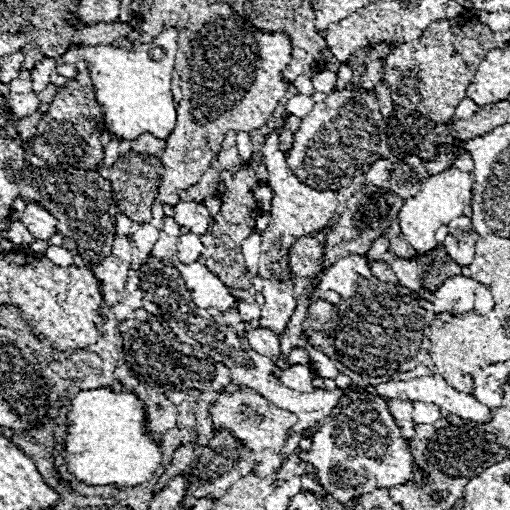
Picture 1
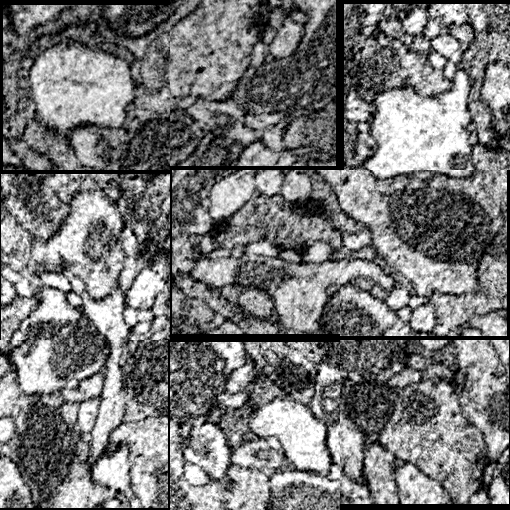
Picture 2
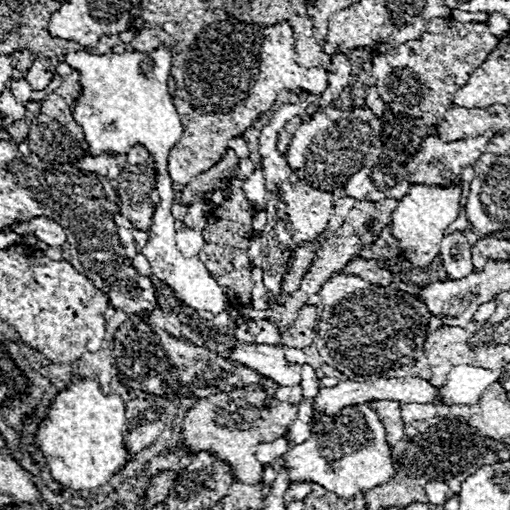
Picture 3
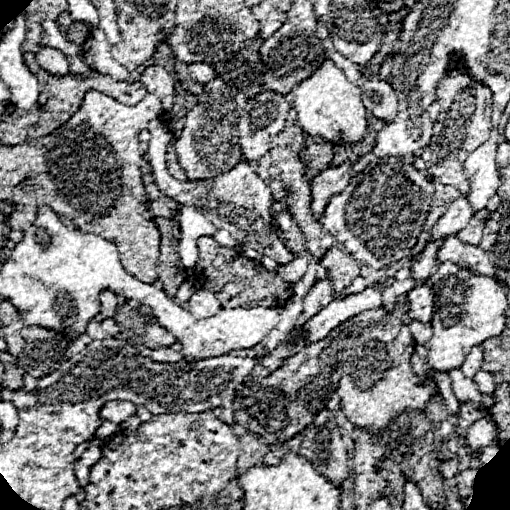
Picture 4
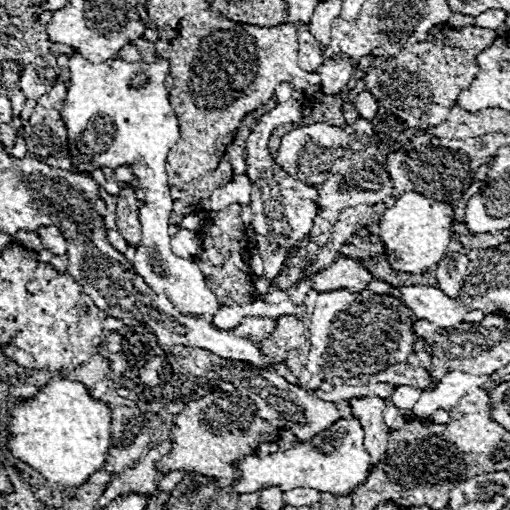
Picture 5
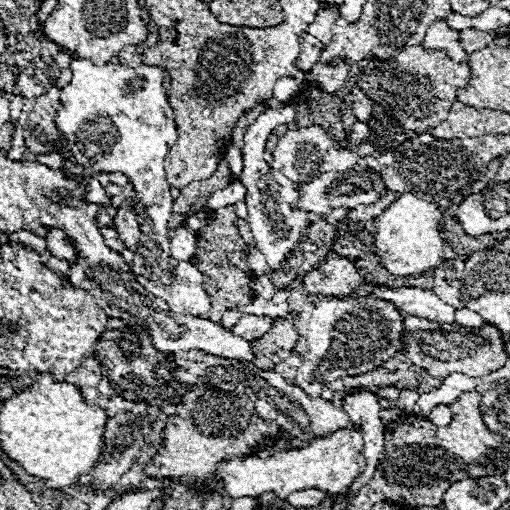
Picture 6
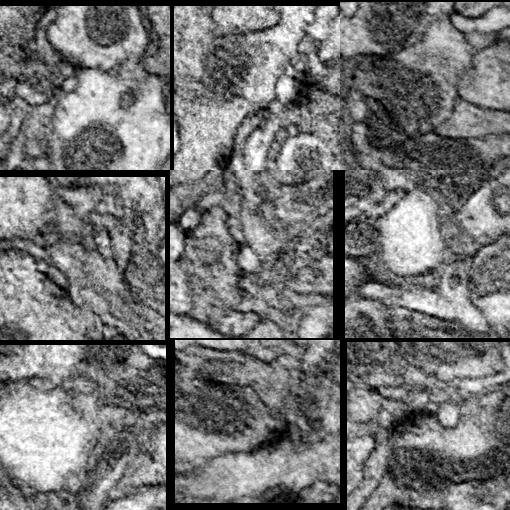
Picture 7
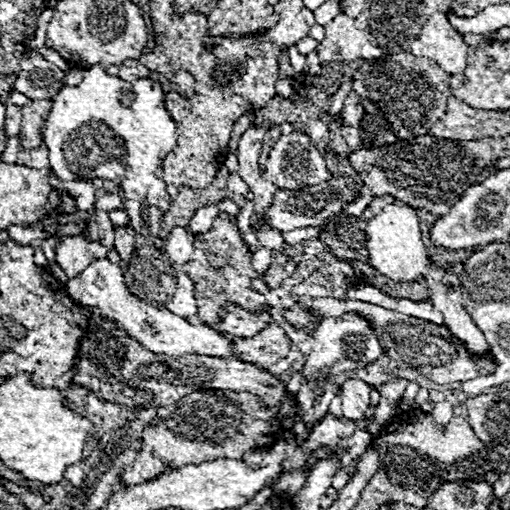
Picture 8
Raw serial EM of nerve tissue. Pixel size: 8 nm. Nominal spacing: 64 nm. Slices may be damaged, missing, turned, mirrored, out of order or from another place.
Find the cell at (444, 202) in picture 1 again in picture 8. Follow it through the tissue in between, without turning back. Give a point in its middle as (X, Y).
(397, 249)

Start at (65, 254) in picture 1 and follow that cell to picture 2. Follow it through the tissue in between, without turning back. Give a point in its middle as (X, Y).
(259, 53)

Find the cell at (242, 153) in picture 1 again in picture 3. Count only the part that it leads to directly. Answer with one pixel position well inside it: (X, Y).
(239, 145)

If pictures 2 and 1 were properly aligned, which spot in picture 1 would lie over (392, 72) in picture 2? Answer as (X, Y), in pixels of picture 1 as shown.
(66, 128)

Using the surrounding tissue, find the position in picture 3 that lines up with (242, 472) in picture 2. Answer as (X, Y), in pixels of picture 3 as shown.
(478, 262)

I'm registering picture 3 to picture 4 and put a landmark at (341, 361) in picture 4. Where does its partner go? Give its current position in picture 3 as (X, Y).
(217, 388)

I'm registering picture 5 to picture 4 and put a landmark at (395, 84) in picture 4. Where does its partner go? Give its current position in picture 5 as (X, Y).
(476, 267)

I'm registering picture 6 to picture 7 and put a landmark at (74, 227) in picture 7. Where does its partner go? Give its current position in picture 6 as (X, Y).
(78, 219)

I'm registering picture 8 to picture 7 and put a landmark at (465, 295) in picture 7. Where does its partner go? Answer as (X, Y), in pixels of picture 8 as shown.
(460, 302)

